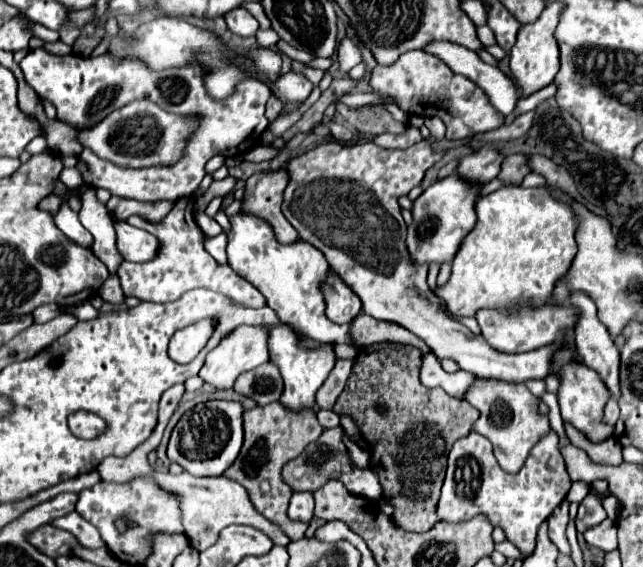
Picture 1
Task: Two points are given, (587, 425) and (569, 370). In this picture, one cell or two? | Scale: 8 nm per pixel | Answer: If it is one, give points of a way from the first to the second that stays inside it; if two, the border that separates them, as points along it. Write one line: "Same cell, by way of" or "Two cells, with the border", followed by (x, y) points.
Same cell, by way of (580, 418), (581, 403)

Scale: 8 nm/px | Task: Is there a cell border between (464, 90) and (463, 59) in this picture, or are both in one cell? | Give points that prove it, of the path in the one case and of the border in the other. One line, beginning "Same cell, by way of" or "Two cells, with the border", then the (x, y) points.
Two cells, with the border (436, 57), (439, 57), (446, 63), (454, 73), (467, 77), (470, 81), (476, 83), (478, 87), (481, 87), (483, 92), (489, 97), (490, 102)

